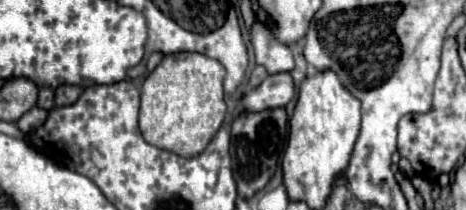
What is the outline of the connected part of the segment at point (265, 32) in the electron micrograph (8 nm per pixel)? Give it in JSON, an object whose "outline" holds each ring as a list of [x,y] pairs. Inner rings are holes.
{"outline":[[[256,22],[252,28],[252,46],[256,54],[256,64],[266,66],[268,74],[278,74],[278,72],[290,72],[294,70],[294,58],[292,50],[284,44],[280,44],[270,26],[264,22]]]}

